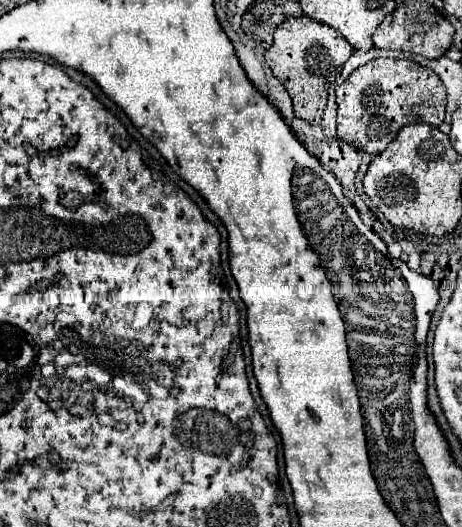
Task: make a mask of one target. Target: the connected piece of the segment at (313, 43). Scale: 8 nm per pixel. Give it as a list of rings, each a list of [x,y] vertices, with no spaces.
[[[299,16],[289,18],[275,30],[275,40],[265,52],[265,62],[271,68],[273,76],[285,86],[285,90],[293,98],[295,116],[307,120],[309,124],[319,124],[327,106],[327,88],[339,76],[341,66],[347,62],[351,52],[353,48],[343,38],[343,34],[323,22]]]

